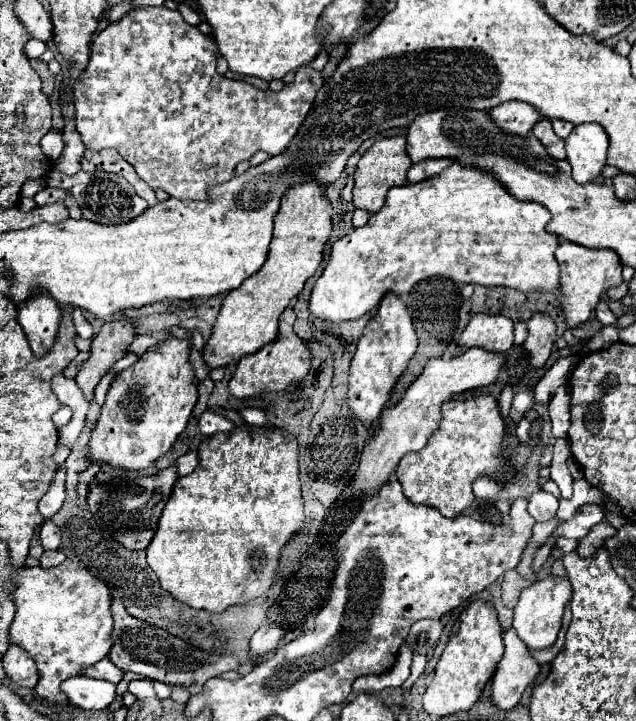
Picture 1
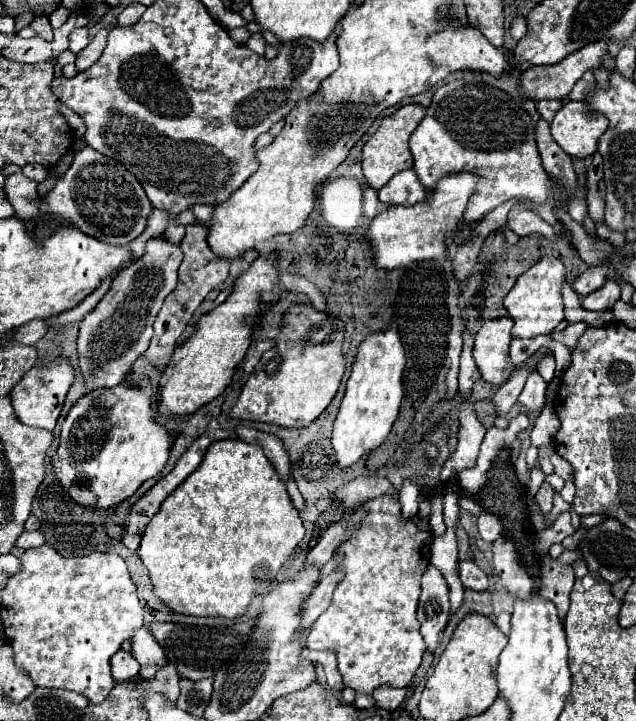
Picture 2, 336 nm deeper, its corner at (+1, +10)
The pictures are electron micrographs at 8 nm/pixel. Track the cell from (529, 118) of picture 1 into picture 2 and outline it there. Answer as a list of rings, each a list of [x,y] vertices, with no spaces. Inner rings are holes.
[[[590,42],[586,44],[582,50],[566,56],[562,62],[554,64],[554,66],[546,66],[546,68],[528,68],[526,72],[520,74],[520,86],[522,86],[522,94],[524,98],[528,100],[564,100],[564,96],[572,90],[572,86],[576,84],[576,80],[586,72],[586,70],[592,70],[594,72],[594,78],[598,82],[598,86],[602,90],[608,88],[608,78],[610,78],[610,72],[602,66],[602,60],[604,60],[604,54],[608,52],[608,42]]]

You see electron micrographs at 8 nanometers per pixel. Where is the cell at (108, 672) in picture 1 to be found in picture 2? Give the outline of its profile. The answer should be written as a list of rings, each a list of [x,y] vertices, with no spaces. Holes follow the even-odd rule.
[[[118,650],[112,656],[112,676],[116,678],[116,682],[124,682],[124,680],[134,680],[140,672],[140,664],[136,662],[136,658],[130,652]]]

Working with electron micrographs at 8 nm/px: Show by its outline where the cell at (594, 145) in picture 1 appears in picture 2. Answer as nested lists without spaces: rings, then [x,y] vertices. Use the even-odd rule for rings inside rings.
[[[564,102],[564,106],[556,112],[554,120],[550,122],[550,132],[552,132],[552,138],[556,140],[556,144],[566,152],[570,154],[572,158],[586,158],[586,156],[592,156],[596,152],[596,144],[598,144],[598,138],[606,132],[608,128],[608,118],[604,114],[598,114],[592,110],[592,114],[588,114],[586,110],[586,102]]]

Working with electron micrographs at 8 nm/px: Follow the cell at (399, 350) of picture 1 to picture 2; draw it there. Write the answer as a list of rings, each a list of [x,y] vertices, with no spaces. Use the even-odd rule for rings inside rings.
[[[396,330],[370,334],[358,348],[352,374],[346,382],[346,394],[340,412],[334,420],[332,448],[336,452],[336,466],[348,468],[360,458],[376,450],[392,430],[402,402],[402,372],[406,364],[404,346]]]

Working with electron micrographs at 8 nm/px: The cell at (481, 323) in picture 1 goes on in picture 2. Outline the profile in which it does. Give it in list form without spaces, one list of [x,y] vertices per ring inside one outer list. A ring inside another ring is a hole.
[[[496,318],[484,322],[480,332],[476,334],[474,360],[482,374],[482,380],[492,386],[504,384],[514,370],[514,364],[508,356],[508,346],[512,340],[510,330],[510,318]]]

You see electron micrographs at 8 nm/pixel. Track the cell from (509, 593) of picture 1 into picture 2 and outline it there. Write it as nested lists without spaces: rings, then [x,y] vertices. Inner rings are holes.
[[[556,492],[553,498],[553,508],[549,514],[545,515],[545,528],[551,526],[562,512],[569,510],[570,505],[561,497],[559,492]]]

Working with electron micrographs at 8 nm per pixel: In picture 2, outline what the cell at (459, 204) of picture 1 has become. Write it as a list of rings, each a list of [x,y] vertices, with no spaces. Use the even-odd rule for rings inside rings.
[[[462,172],[460,174],[450,174],[450,176],[446,176],[446,178],[440,180],[438,190],[428,192],[426,202],[422,202],[422,206],[420,204],[418,206],[410,206],[410,208],[392,206],[390,210],[386,210],[380,216],[376,216],[372,220],[370,230],[368,230],[368,246],[374,252],[378,268],[382,268],[382,270],[394,270],[396,266],[402,266],[402,264],[408,264],[408,262],[432,260],[432,258],[444,260],[444,254],[446,254],[446,232],[454,232],[456,234],[460,230],[458,222],[462,222],[464,208],[468,204],[468,198],[470,198],[476,182],[478,182],[478,178],[474,174],[462,174]]]

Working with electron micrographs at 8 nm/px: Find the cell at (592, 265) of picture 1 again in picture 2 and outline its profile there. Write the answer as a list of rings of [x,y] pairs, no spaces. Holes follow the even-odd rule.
[[[544,256],[530,270],[526,270],[514,284],[514,288],[504,298],[504,308],[514,320],[514,338],[534,338],[538,334],[550,334],[564,320],[562,304],[562,284],[566,280],[566,268],[558,258]]]

